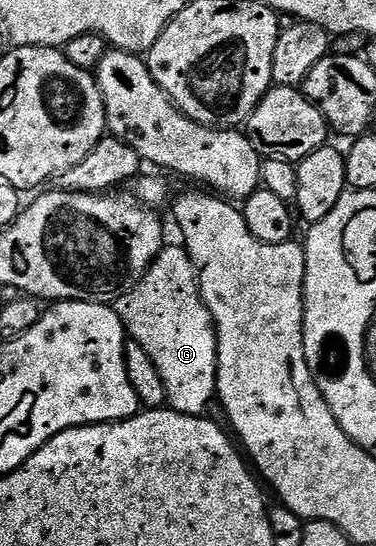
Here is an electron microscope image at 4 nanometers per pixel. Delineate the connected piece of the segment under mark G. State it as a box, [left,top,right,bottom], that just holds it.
[114,245,217,415]

